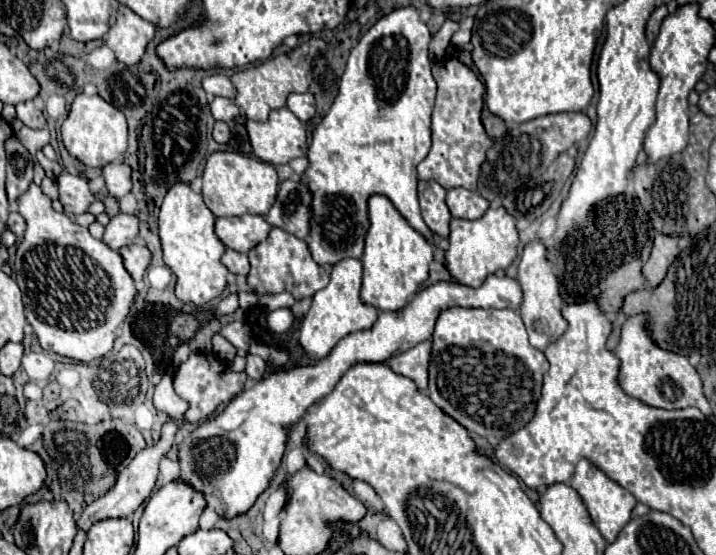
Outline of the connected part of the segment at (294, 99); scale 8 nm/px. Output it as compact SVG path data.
M306 91L306 93L300 93L300 95L290 95L288 97L288 109L302 121L308 121L314 117L314 109L316 109L316 101L314 97Z

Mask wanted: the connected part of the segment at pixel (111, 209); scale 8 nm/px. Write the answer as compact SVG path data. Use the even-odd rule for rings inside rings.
M106 189L98 191L96 195L98 195L98 199L102 199L102 201L104 201L104 205L106 205L106 213L108 213L110 217L114 217L114 215L118 215L118 213L120 213L118 199L116 199L116 197L112 197L112 195L110 195Z

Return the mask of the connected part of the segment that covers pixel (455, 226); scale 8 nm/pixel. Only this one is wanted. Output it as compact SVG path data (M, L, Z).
M502 207L488 209L482 219L452 219L450 221L450 237L446 251L446 269L450 271L456 283L464 283L468 287L480 287L490 273L498 269L506 269L516 257L518 231L512 215L508 215Z

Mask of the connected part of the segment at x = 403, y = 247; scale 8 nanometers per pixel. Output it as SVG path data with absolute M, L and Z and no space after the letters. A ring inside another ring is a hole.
M370 195L368 219L370 227L366 235L366 247L360 257L364 265L360 299L380 311L398 311L428 279L428 265L432 263L432 245L400 215L400 211L396 211L392 201L384 195Z

